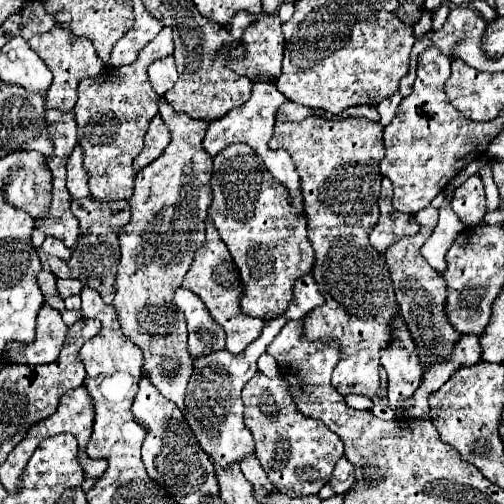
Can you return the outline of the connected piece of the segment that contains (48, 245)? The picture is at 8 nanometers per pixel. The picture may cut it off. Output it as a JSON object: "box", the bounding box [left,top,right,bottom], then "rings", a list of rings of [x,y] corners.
{"box":[42,237,72,261],"rings":[[[46,237],[46,241],[42,243],[42,249],[50,255],[56,255],[56,257],[64,259],[64,261],[68,261],[70,255],[72,255],[72,249],[68,249],[60,239],[54,239],[54,237]]]}

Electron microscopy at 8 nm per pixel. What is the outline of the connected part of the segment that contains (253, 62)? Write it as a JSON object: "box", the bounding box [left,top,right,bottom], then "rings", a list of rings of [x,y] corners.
{"box":[226,13,284,81],"rings":[[[276,13],[260,15],[244,29],[242,45],[246,49],[242,59],[228,59],[226,65],[238,75],[246,75],[256,81],[276,81],[280,75],[280,63],[284,55],[282,21]]]}

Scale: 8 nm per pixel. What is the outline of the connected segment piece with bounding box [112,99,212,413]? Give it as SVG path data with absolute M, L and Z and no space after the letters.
M160 99L160 117L164 119L166 127L170 129L172 141L164 149L164 153L152 161L148 167L136 173L134 179L134 193L128 199L130 201L130 223L120 231L120 263L118 263L118 275L116 275L116 297L112 305L118 311L118 319L122 325L122 331L142 349L144 353L144 373L150 377L154 387L170 401L178 405L182 413L186 413L184 405L184 393L186 385L192 375L194 359L190 357L186 349L186 321L182 319L182 313L172 303L172 291L180 287L190 263L194 251L204 243L204 221L208 217L208 207L212 199L210 189L210 175L212 175L212 157L202 147L204 133L208 129L208 121L190 119L188 115L176 113L164 99Z

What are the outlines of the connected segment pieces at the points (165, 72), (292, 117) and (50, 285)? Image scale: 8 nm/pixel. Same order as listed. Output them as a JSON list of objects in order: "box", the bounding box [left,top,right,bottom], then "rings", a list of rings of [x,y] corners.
[{"box":[148,57,178,95],"rings":[[[160,57],[160,59],[156,59],[148,67],[148,79],[150,79],[150,85],[154,87],[154,91],[158,95],[164,95],[166,91],[170,91],[170,87],[174,87],[174,83],[178,79],[174,59],[172,57]]]},{"box":[278,101,316,121],"rings":[[[286,101],[280,109],[278,109],[278,119],[288,119],[288,121],[302,121],[306,119],[308,115],[312,115],[316,109],[312,107],[304,107],[304,105],[298,105],[298,103],[292,103],[292,101]]]},{"box":[38,271,64,309],"rings":[[[40,271],[38,273],[38,285],[42,289],[44,301],[56,309],[64,309],[64,299],[58,295],[56,289],[56,275],[52,271]]]}]

